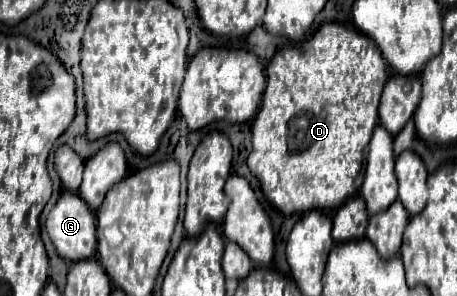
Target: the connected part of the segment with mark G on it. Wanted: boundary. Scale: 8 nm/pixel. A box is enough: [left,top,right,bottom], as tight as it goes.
[46,190,96,262]

